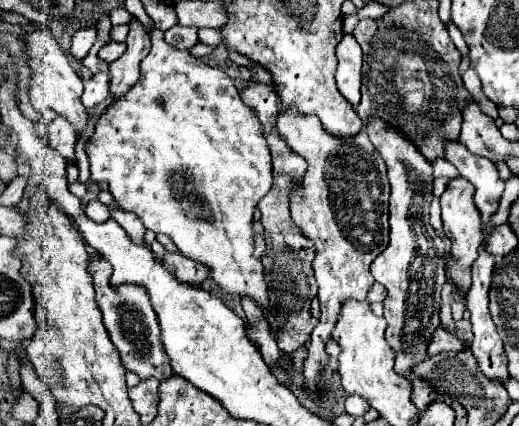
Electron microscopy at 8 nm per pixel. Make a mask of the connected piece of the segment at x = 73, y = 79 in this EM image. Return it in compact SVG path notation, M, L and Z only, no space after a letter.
M45 29L33 31L31 35L25 37L25 49L29 55L29 65L33 69L31 75L31 89L29 89L29 97L31 103L37 111L43 111L45 105L49 105L55 113L63 115L77 131L77 135L81 135L87 129L89 123L89 113L87 109L81 105L81 93L83 93L83 79L75 73L75 69L69 65L65 53L61 51L61 47L57 45L57 41L53 39L53 35Z

